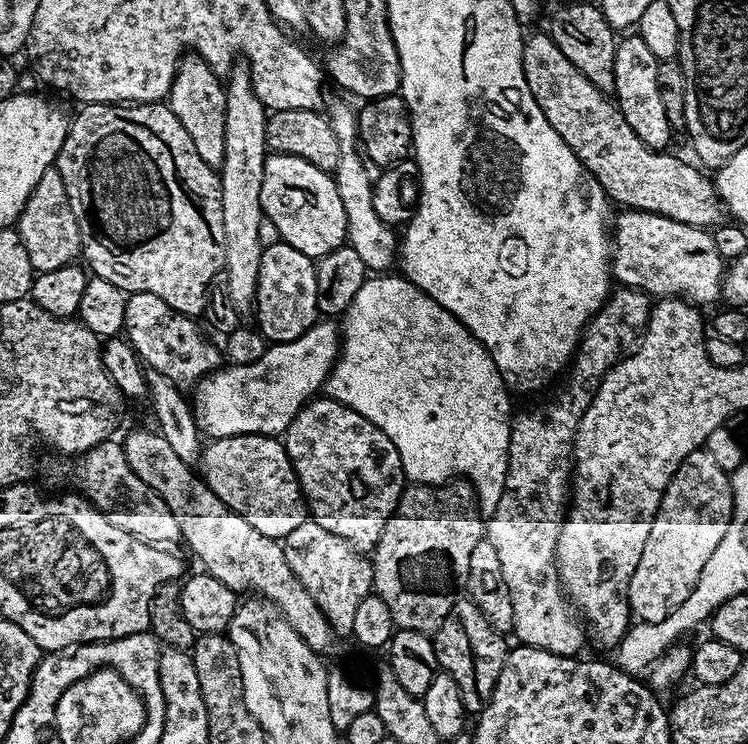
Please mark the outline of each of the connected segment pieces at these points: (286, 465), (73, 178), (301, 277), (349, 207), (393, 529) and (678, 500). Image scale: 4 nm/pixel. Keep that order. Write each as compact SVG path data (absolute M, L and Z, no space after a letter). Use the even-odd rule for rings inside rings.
M221 436L213 439L203 445L198 468L204 483L210 486L210 490L214 490L214 494L218 494L218 498L222 498L224 505L231 512L246 518L246 522L250 522L250 526L254 526L254 530L259 530L261 534L283 541L284 536L290 534L290 530L302 526L306 518L304 492L300 489L288 452L277 437Z
M167 103L85 104L79 110L81 112L76 117L71 117L68 133L62 142L62 150L56 155L54 166L62 176L66 198L70 198L70 210L74 210L74 218L78 222L83 263L90 269L92 276L106 278L106 282L114 282L114 286L158 294L158 298L162 298L162 302L166 302L166 306L170 306L175 312L193 318L203 317L208 301L208 288L212 285L212 279L222 271L226 258L226 230L222 230L222 190L217 169L202 162L198 150L194 150L194 142L190 142L190 134L186 134L182 122L174 118Z
M283 242L264 245L262 266L258 266L258 290L254 305L255 327L272 344L290 342L317 323L318 282L313 257Z
M336 104L330 111L334 138L338 142L340 157L335 170L338 195L342 197L342 207L346 210L346 230L348 231L347 247L354 249L362 262L368 267L369 273L384 274L391 264L398 260L398 236L393 229L374 210L373 173L368 173L369 165L365 157L358 151L358 116L348 104ZM365 164L365 165L364 165ZM368 167L368 168L367 168Z
M457 478L446 484L412 482L405 487L399 504L385 520L384 532L370 556L375 595L386 602L390 618L394 618L397 629L418 630L429 634L435 634L440 629L446 614L450 614L465 587L470 570L470 553L485 536L486 520L480 514L476 489L467 480Z
M707 450L692 452L666 486L664 497L650 526L650 538L646 538L642 558L638 558L638 570L634 570L634 578L630 578L628 605L631 608L631 615L637 621L649 624L662 622L666 614L674 614L674 610L678 610L678 606L686 602L690 590L694 590L698 574L702 574L702 566L706 566L710 554L718 550L718 542L722 542L731 521L732 482L729 473L720 469L718 462L710 458Z

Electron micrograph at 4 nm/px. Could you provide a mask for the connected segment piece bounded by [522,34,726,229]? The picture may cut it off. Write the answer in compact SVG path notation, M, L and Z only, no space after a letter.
M529 35L525 39L522 70L526 74L526 86L530 86L530 94L534 94L534 102L538 102L542 114L546 114L546 122L550 122L550 126L558 130L558 138L562 138L562 142L566 142L566 146L574 150L584 169L600 183L609 201L616 203L617 200L620 206L628 210L658 212L671 220L686 222L699 228L711 229L725 219L726 212L716 194L715 183L709 177L707 180L703 176L705 173L695 163L687 164L686 161L671 156L671 151L646 146L646 142L642 142L642 138L638 138L638 134L630 130L630 122L626 122L619 107L607 95L599 92L594 83L562 54L551 36Z

